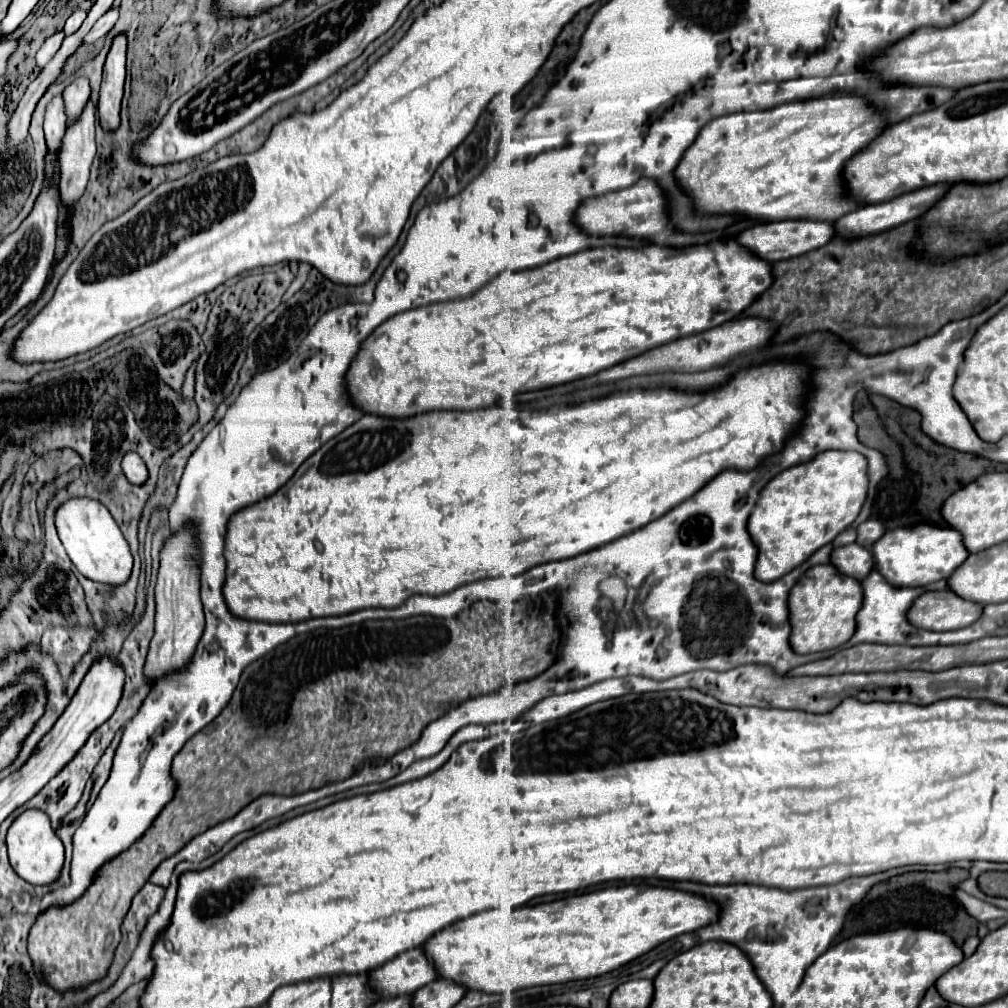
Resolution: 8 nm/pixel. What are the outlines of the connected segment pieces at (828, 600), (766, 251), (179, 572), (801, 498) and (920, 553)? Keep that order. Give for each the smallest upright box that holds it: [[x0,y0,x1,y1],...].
[[788,564,862,654],[738,220,836,262],[144,528,204,688],[748,450,868,582],[872,524,970,586]]

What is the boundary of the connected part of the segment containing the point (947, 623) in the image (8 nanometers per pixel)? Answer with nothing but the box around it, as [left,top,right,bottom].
[908,590,984,632]

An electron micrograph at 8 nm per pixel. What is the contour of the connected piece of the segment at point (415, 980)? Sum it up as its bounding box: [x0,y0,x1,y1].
[370,948,438,998]

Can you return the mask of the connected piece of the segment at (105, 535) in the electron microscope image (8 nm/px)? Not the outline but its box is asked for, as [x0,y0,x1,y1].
[56,498,134,588]

